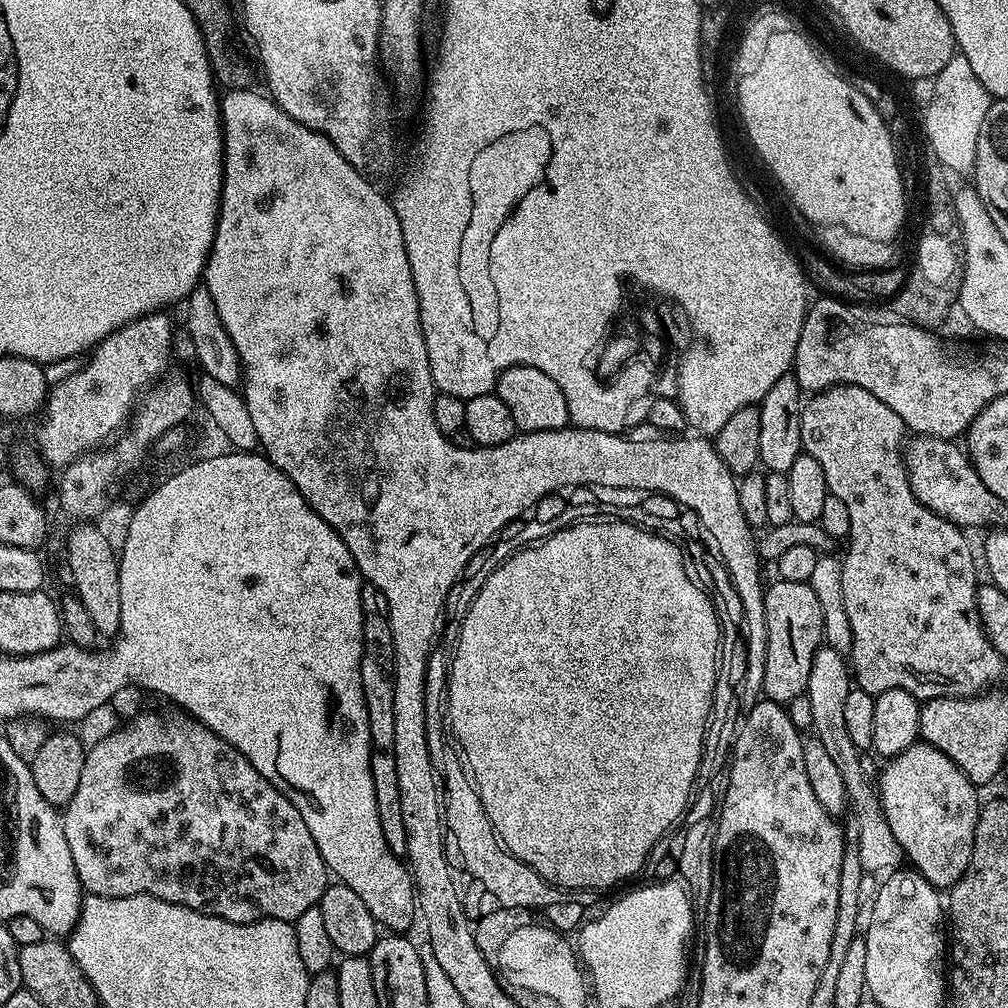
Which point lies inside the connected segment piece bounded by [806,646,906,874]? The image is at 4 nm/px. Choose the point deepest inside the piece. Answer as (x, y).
(830, 680)

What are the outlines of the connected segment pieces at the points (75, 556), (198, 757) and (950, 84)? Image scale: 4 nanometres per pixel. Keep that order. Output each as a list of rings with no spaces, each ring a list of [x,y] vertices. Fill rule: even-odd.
[[[82,522],[75,528],[66,544],[68,550],[64,560],[72,570],[72,588],[74,594],[86,606],[90,619],[94,621],[97,637],[115,638],[120,635],[122,622],[121,580],[118,556],[109,538],[98,528],[95,523]]]
[[[171,711],[172,712],[140,712],[125,726],[125,728],[124,725],[117,727],[115,732],[112,732],[106,738],[102,738],[102,742],[98,742],[98,746],[87,749],[84,765],[82,766],[82,778],[78,782],[78,790],[74,794],[74,798],[70,798],[70,802],[62,812],[66,842],[69,844],[70,854],[74,858],[74,870],[78,870],[81,889],[83,889],[87,895],[101,896],[102,898],[126,898],[127,896],[153,896],[154,898],[162,898],[171,904],[186,906],[195,912],[201,912],[207,916],[217,916],[218,918],[229,920],[235,924],[245,924],[246,922],[254,922],[255,920],[263,919],[295,922],[299,916],[306,914],[306,910],[310,910],[319,905],[322,894],[330,883],[329,870],[324,865],[322,854],[314,842],[314,834],[310,834],[310,826],[306,826],[306,822],[302,822],[302,814],[298,814],[298,810],[292,805],[290,798],[283,796],[269,780],[262,778],[262,774],[258,774],[258,770],[254,770],[254,766],[237,748],[227,744],[221,736],[215,736],[205,724],[200,724],[197,720],[192,719],[191,716],[185,714],[183,711]]]
[[[955,55],[942,66],[940,73],[931,81],[932,97],[924,112],[924,131],[922,136],[928,140],[943,169],[949,173],[971,173],[976,167],[978,154],[978,134],[982,122],[990,110],[993,97],[989,96],[986,86],[978,82],[970,62],[962,55]]]

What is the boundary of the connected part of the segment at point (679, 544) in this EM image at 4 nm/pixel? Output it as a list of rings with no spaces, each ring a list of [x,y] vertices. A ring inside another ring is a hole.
[[[577,482],[576,488],[564,488],[560,496],[548,496],[536,512],[528,512],[528,524],[514,522],[506,529],[506,537],[510,545],[516,546],[521,536],[528,540],[528,552],[538,550],[548,544],[556,536],[572,531],[572,528],[593,527],[595,525],[621,525],[634,528],[645,536],[656,537],[665,544],[676,549],[680,557],[680,567],[684,576],[688,577],[696,591],[702,590],[711,604],[723,606],[733,603],[734,593],[728,556],[724,556],[724,548],[720,548],[720,539],[716,532],[704,524],[704,516],[694,516],[694,506],[684,504],[680,496],[672,496],[672,492],[664,492],[661,488],[646,488],[640,486],[635,489],[612,489],[612,504],[600,504],[596,500],[596,492],[588,492],[590,482]],[[636,496],[636,497],[635,497]],[[693,517],[695,522],[687,518]],[[692,524],[693,526],[692,526]]]

